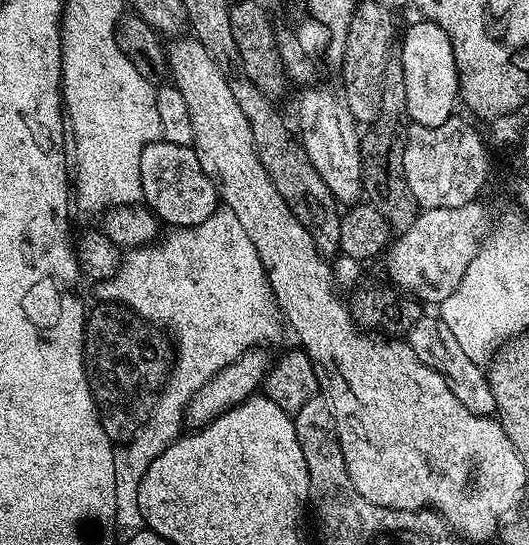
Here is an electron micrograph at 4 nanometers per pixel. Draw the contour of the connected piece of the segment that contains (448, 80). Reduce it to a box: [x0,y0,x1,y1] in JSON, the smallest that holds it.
[401,19,459,125]

